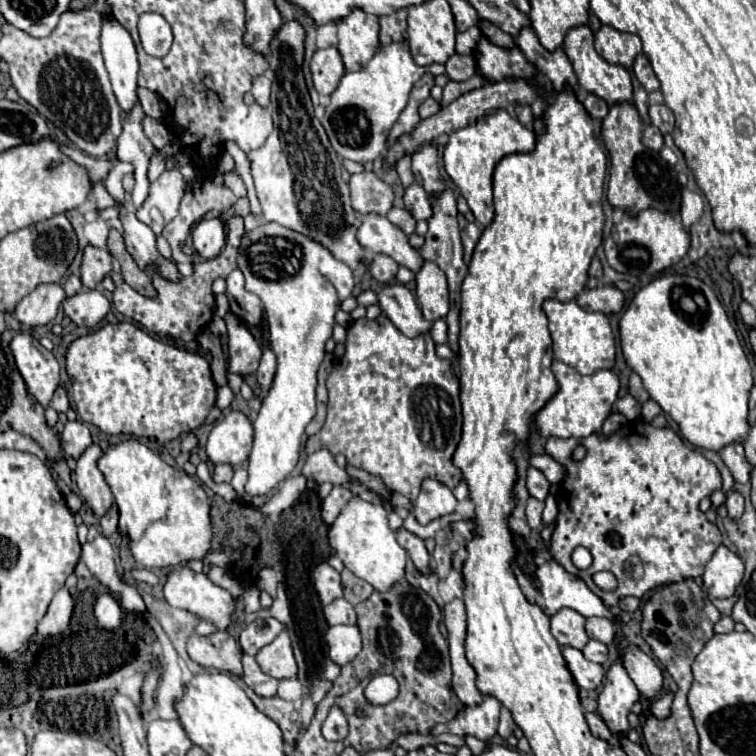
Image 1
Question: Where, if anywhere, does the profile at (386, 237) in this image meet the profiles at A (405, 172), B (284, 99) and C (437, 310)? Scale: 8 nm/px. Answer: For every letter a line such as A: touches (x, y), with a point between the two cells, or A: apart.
A: apart
B: touches (356, 236)
C: touches (420, 268)

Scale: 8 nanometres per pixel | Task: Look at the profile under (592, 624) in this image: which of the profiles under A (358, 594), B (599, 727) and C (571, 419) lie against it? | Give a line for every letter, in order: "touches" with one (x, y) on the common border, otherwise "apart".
A: apart
B: apart
C: apart

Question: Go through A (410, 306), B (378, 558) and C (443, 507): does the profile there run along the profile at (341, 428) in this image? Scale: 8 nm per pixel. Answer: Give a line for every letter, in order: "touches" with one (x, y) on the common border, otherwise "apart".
A: touches (400, 330)
B: apart
C: touches (436, 481)

